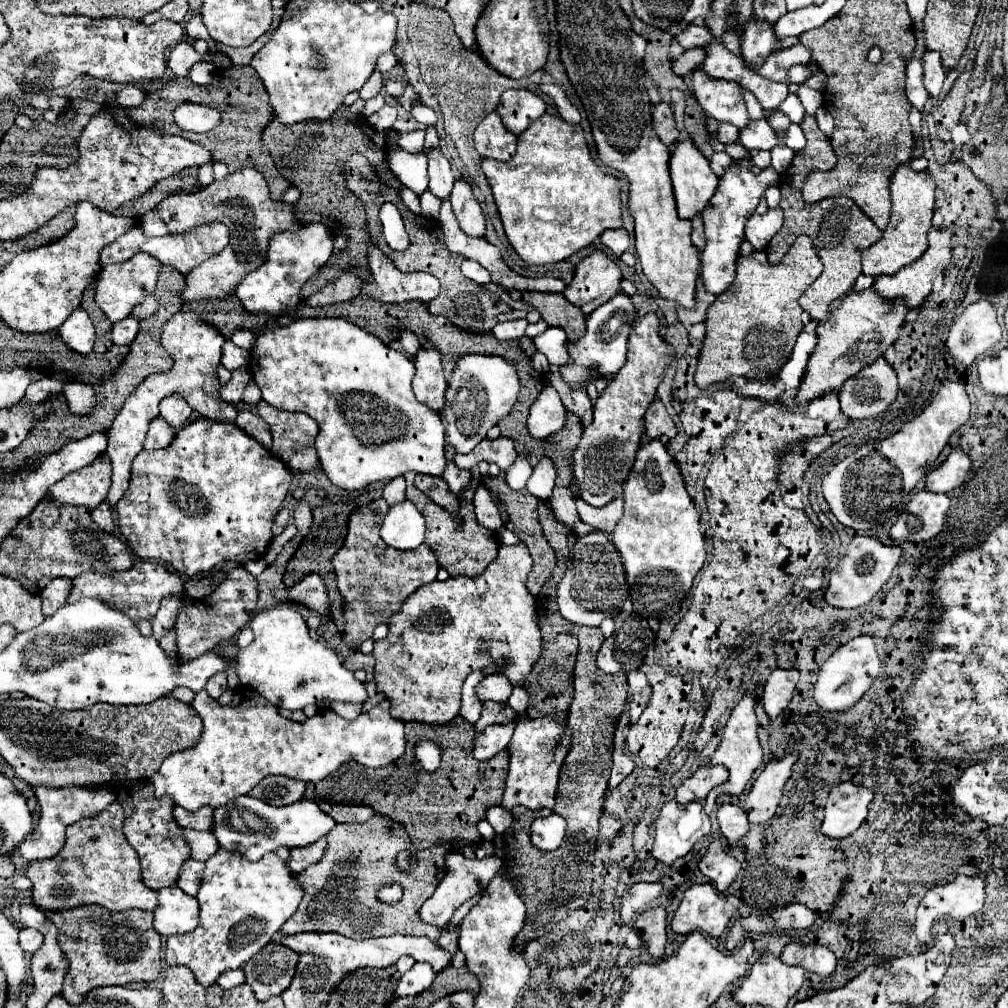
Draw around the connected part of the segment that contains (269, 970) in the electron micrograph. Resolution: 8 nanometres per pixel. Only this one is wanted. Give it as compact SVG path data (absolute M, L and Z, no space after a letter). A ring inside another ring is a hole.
M270 942L256 958L244 964L242 970L246 974L246 984L254 990L256 1000L268 1000L270 996L282 994L290 986L296 964L296 952L280 942L276 942L276 946Z

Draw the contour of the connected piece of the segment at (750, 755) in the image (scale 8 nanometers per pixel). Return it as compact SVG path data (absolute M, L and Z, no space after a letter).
M744 696L736 708L732 710L726 726L724 726L724 734L722 734L722 742L718 746L718 750L714 752L714 758L712 758L712 764L722 764L728 768L730 772L730 780L724 782L720 788L714 788L708 798L706 798L706 810L710 812L710 808L716 804L716 798L722 796L722 794L728 794L728 796L740 796L744 792L744 786L746 782L754 776L754 772L762 766L762 748L760 748L760 742L758 742L758 734L756 734L756 726L758 726L758 720L756 720L756 714L754 714L754 698L752 696Z

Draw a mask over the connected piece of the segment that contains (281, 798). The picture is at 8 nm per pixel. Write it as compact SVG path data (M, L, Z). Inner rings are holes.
M268 776L260 784L256 784L256 788L252 788L250 796L260 798L272 806L288 806L302 800L304 790L306 790L306 782L302 780L284 778L284 776Z

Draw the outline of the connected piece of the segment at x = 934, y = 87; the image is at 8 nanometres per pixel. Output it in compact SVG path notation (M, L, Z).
M926 52L926 56L924 56L924 86L930 92L930 96L940 96L944 78L946 78L946 68L940 62L940 52Z

